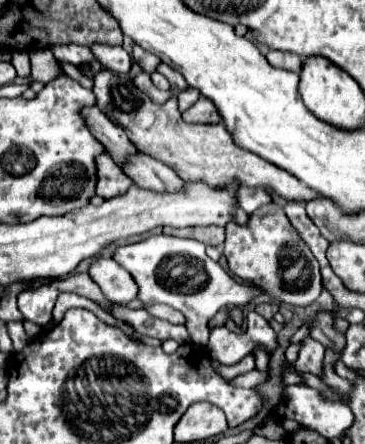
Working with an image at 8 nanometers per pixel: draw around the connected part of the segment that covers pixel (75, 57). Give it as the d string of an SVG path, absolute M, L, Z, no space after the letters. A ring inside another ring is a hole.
M74 44L56 45L50 49L57 60L65 61L75 66L97 60L92 51L86 46Z

